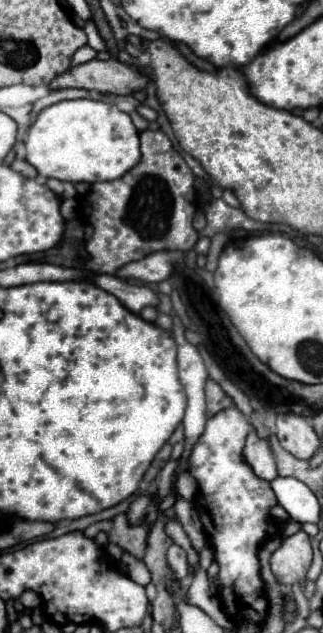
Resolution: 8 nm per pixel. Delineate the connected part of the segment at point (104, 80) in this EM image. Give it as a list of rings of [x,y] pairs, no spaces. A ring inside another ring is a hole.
[[[93,59],[89,63],[71,67],[71,71],[65,71],[51,81],[51,89],[79,87],[113,95],[131,95],[133,91],[141,91],[145,85],[147,79],[137,69],[123,65],[117,59]]]

